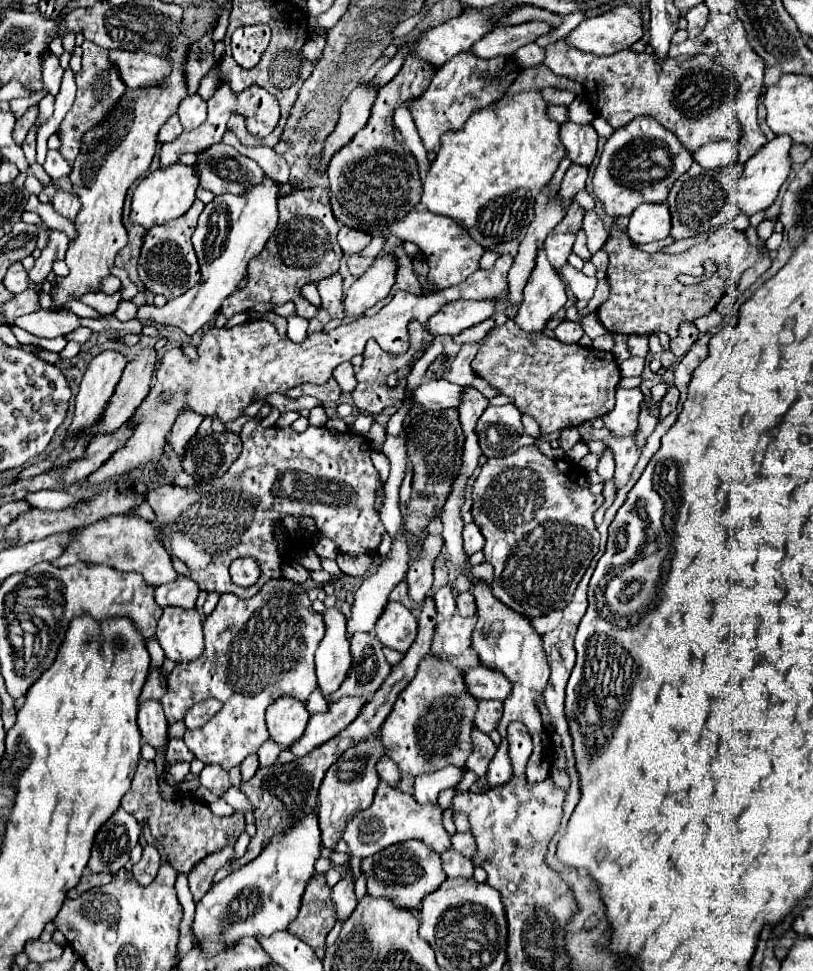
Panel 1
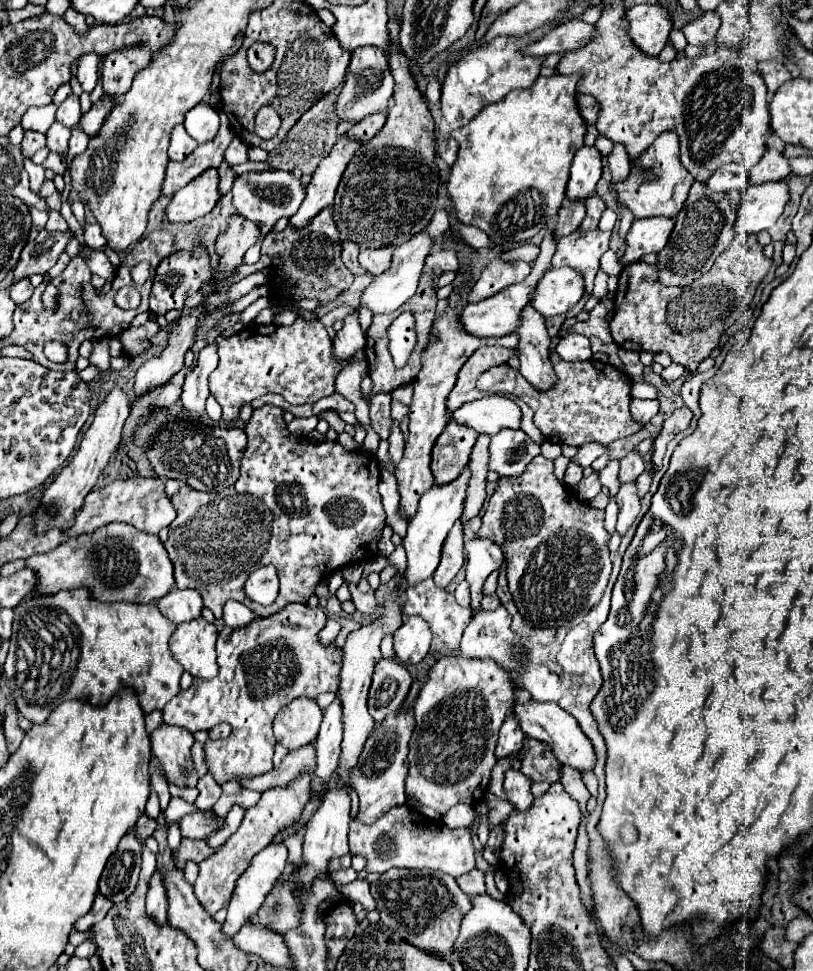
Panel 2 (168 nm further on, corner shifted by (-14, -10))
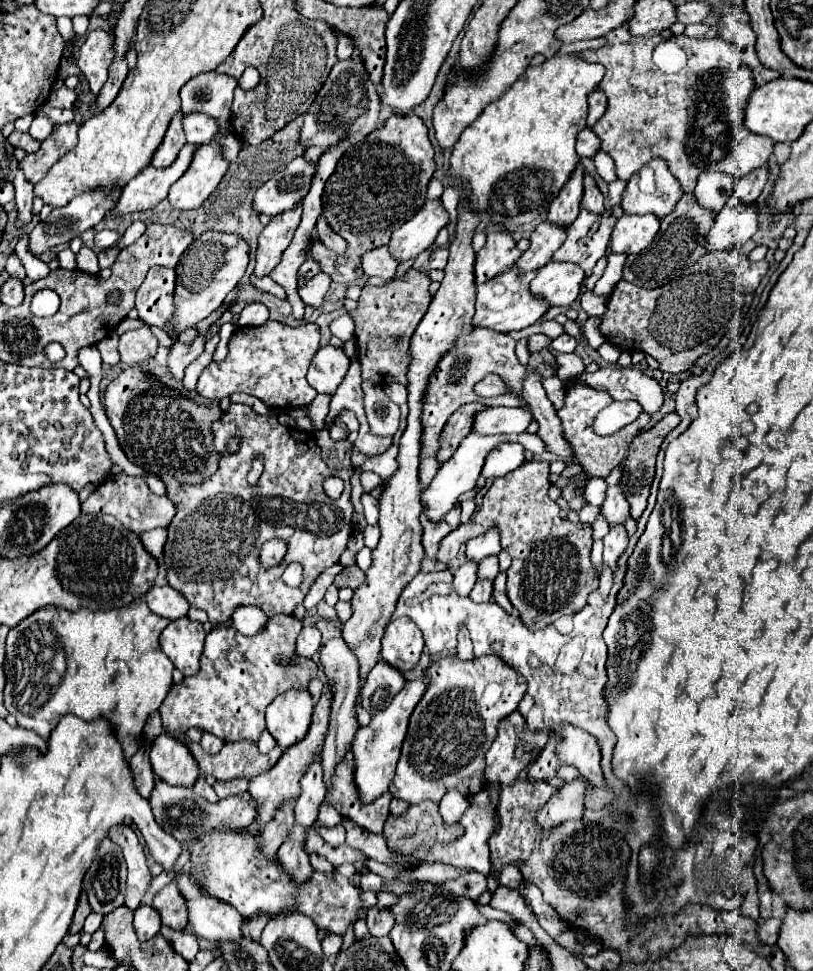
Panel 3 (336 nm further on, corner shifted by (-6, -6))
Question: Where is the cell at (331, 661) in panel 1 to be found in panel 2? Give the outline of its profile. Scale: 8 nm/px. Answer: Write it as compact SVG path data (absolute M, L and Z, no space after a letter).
M335 697L335 701L323 713L321 731L315 741L319 755L317 755L317 771L311 781L311 791L317 795L327 793L323 781L327 781L339 765L341 741L343 741L343 707L339 697Z

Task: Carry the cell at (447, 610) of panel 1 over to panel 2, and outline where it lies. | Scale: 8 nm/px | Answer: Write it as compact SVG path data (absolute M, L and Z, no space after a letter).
M461 581L461 583L457 585L457 589L455 589L455 599L457 599L457 603L459 603L461 607L469 607L471 597L469 597L469 585L467 585L465 581Z

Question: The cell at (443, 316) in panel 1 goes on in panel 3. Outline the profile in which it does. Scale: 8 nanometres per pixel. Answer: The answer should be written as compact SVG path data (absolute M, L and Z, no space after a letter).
M511 269L511 271L499 273L493 279L481 283L479 291L477 291L477 311L473 315L473 323L477 327L489 327L499 333L519 331L519 329L525 329L525 327L537 323L551 305L545 299L541 299L529 291L529 283L533 281L533 277L535 277L535 273L527 273L527 275L519 277L519 273L515 273L515 269Z

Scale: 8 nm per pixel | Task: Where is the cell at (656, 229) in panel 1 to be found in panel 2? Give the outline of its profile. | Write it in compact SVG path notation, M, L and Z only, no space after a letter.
M649 217L635 221L627 233L625 257L631 257L629 261L637 261L647 253L659 253L667 245L673 227L675 219L671 217Z

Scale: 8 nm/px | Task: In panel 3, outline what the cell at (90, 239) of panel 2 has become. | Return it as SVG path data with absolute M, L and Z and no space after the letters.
M105 229L105 231L99 231L99 233L95 235L95 245L101 247L101 249L109 249L109 247L113 247L117 241L119 241L119 233L117 233L117 231Z

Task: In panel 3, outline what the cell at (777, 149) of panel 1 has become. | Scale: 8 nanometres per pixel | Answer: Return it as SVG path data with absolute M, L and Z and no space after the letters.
M731 199L727 201L727 205L715 215L715 221L709 229L709 233L705 235L707 241L707 253L711 251L725 251L725 249L733 249L733 245L743 245L747 239L753 237L753 233L757 231L757 207L731 207Z

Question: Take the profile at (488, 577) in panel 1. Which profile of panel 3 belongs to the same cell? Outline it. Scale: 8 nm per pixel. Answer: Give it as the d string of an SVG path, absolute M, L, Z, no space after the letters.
M501 571L499 575L497 575L497 579L495 579L495 591L493 591L493 599L505 609L505 611L513 611L513 605L511 605L511 601L509 601L509 597L507 597L507 593L505 593L505 579L507 579L507 575Z

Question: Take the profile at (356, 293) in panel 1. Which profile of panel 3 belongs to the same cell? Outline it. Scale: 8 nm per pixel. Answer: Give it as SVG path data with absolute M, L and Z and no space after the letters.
M427 199L413 219L403 227L393 231L389 241L389 251L395 259L407 261L417 257L421 251L435 243L437 233L449 223L449 213L445 211L441 199Z

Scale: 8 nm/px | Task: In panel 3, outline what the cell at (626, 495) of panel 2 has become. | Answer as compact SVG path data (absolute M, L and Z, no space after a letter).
M611 527L609 535L603 539L603 563L611 569L611 573L617 571L617 559L627 549L627 531L625 527Z

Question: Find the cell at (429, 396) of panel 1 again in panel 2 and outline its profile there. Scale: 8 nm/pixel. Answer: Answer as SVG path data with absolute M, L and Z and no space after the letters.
M487 395L477 401L463 403L451 413L451 419L473 427L479 433L495 435L503 427L517 429L521 421L521 409L515 401L503 395Z

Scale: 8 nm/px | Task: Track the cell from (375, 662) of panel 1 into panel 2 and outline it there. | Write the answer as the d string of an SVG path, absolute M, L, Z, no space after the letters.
M379 659L375 663L373 683L369 689L369 713L381 723L387 715L395 715L411 687L413 679L405 665L393 659Z

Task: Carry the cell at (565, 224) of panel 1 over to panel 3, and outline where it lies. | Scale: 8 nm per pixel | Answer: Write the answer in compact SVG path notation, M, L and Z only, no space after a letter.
M585 173L585 181L583 181L583 199L581 199L581 207L587 207L591 211L605 211L603 207L603 195L597 189L593 177L589 173Z

